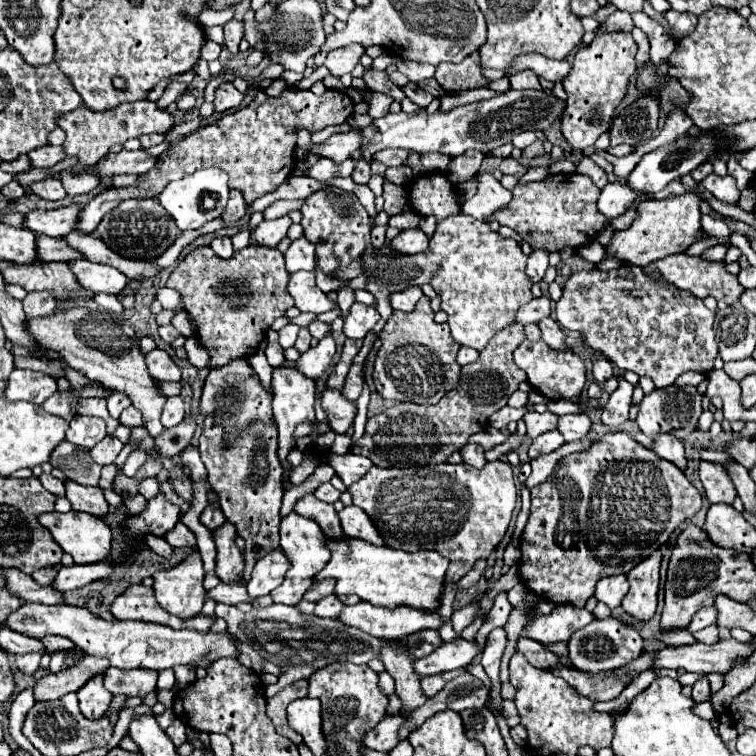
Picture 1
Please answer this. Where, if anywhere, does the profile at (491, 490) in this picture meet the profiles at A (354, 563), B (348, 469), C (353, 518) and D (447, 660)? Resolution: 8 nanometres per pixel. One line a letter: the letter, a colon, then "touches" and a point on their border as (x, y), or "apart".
A: touches (425, 549)
B: touches (361, 477)
C: touches (371, 522)
D: apart

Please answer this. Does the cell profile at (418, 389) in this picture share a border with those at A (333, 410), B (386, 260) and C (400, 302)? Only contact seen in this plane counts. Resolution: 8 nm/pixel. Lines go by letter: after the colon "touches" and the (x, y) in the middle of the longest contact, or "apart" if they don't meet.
A: apart
B: touches (451, 334)
C: touches (410, 310)

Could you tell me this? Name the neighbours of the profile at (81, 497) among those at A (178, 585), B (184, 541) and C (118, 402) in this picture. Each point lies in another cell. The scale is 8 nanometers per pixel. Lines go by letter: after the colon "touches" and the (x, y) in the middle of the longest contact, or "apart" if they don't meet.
A: apart
B: apart
C: apart

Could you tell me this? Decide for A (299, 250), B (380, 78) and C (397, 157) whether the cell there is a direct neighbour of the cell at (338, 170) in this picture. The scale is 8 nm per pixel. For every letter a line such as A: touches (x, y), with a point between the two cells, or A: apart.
A: apart
B: apart
C: apart

